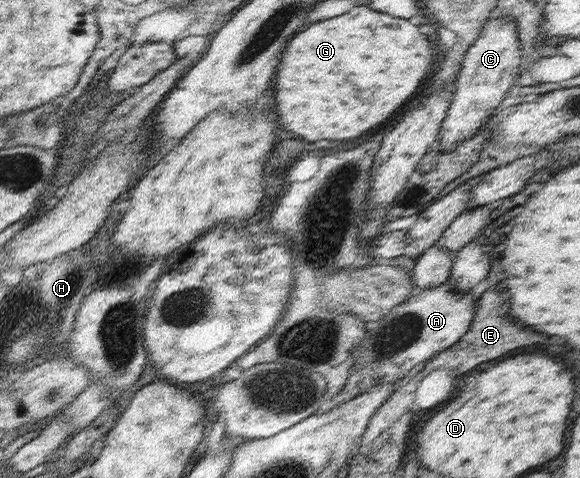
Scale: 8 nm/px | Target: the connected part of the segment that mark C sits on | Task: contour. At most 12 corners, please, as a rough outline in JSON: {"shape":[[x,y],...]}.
{"shape":[[492,16],[466,51],[436,150],[487,126],[520,78],[517,20]]}

